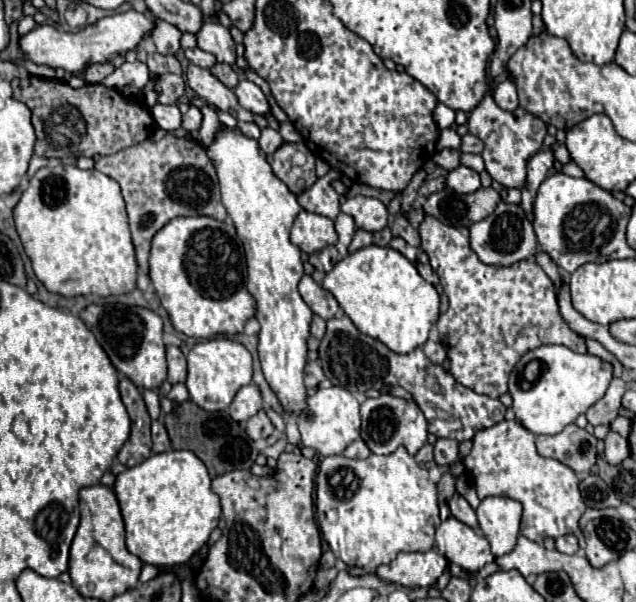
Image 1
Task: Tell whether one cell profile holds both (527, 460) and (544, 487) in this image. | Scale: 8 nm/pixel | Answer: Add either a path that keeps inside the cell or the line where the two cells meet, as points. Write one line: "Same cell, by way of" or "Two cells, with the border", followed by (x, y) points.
Same cell, by way of (546, 485)

